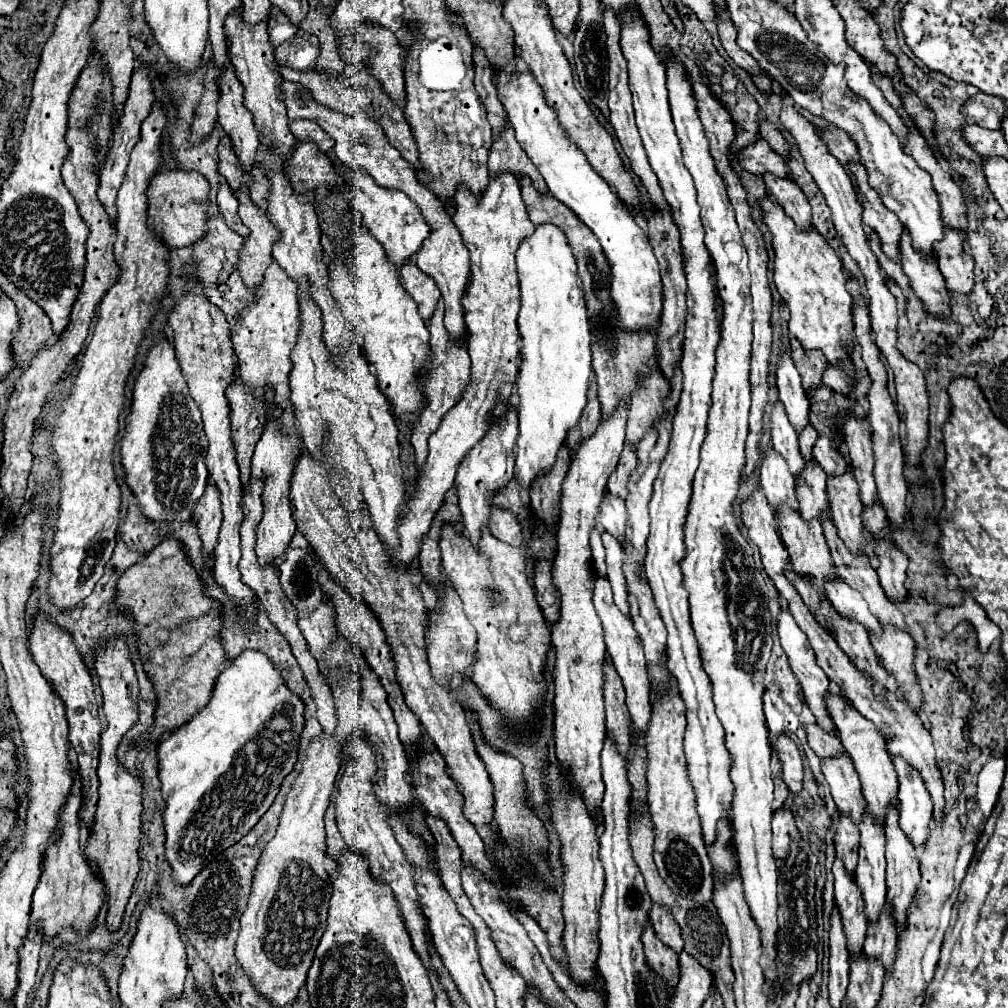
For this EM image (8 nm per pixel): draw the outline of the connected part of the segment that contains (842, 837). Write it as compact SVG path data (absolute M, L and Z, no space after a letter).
M839 812L839 822L835 830L835 850L837 856L845 862L845 868L849 874L857 868L857 848L859 848L859 828L853 824L851 816L845 812Z

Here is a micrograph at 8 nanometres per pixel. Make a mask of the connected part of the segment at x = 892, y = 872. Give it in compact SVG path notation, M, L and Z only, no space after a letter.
M889 808L887 822L887 900L893 904L897 932L903 928L905 912L915 896L919 882L919 860L907 834L899 828L899 810Z

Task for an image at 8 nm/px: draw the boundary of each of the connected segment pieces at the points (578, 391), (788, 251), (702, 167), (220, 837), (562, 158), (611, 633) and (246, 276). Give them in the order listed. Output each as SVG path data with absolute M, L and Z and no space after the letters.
M541 224L535 228L531 236L521 242L517 250L517 272L521 280L521 310L519 310L519 376L517 376L517 392L521 398L519 404L519 454L517 454L517 480L527 486L547 472L557 456L559 446L567 438L567 430L579 422L579 416L587 402L587 386L591 378L591 334L587 308L581 288L581 278L577 276L577 262L573 260L573 252L569 252L569 244L565 234L555 224Z
M769 196L761 198L759 204L763 208L763 222L773 234L773 282L791 310L789 332L805 350L821 350L831 364L839 358L847 358L853 350L853 304L849 292L845 290L847 276L843 274L841 258L817 230L797 230L795 222L783 212L781 204Z
M669 64L667 68L667 90L671 102L673 122L677 126L677 136L681 140L683 162L693 176L697 188L697 202L701 206L701 222L705 226L705 246L715 262L717 268L717 288L723 300L723 322L721 322L721 340L717 344L717 372L713 378L713 406L709 408L707 420L707 436L701 446L701 462L695 472L693 480L693 496L689 504L689 514L685 522L685 544L687 544L687 558L681 562L685 574L685 588L689 592L691 604L691 622L695 636L699 640L701 662L711 678L713 684L713 702L717 708L717 716L725 728L727 748L733 756L731 780L735 784L735 798L733 798L733 828L735 828L735 844L737 844L737 858L739 870L745 886L745 900L751 908L751 916L761 928L763 940L763 970L765 982L769 986L769 998L773 1000L771 986L777 984L777 866L773 864L771 852L771 814L773 814L773 780L771 780L771 746L767 738L767 724L763 714L763 690L765 690L765 666L771 654L771 614L767 606L767 578L763 576L761 568L753 562L753 548L741 536L739 526L733 516L731 502L737 496L739 474L745 466L745 440L747 440L747 420L749 420L749 404L751 404L751 390L749 390L749 364L751 364L751 340L753 340L753 310L751 310L751 274L747 268L747 252L741 240L741 232L735 222L735 210L727 198L725 182L719 176L713 158L709 154L709 142L705 140L705 130L701 128L701 120L697 116L697 104L693 104L693 92L689 92L689 84L685 84L685 76L681 76L679 64Z
M245 650L221 670L207 706L169 738L161 740L157 748L157 770L165 800L165 860L173 870L175 884L191 884L211 858L237 844L269 810L283 778L293 770L297 760L303 712L303 702L285 686L269 658L257 650Z
M515 48L515 58L505 62L503 66L495 68L493 76L493 84L497 88L497 96L507 112L507 120L511 124L511 128L515 130L515 138L521 144L521 148L527 152L527 156L531 158L531 162L535 164L535 168L541 172L541 176L545 178L547 186L549 186L549 194L559 200L561 204L565 204L567 208L571 208L577 218L593 230L593 234L597 236L597 240L603 246L603 252L611 264L611 298L619 310L619 316L623 320L623 324L627 328L645 328L651 330L653 324L661 318L661 274L659 274L659 264L657 258L653 254L653 248L647 240L647 234L637 226L635 218L631 216L631 212L623 206L623 202L617 198L617 194L611 190L611 186L591 168L591 164L587 162L585 156L581 156L579 148L565 136L563 126L557 120L557 112L547 104L545 100L545 92L539 86L539 82L535 80L535 76L529 72L529 66L525 64L523 68L519 68L519 52Z
M595 574L595 610L603 622L605 630L605 644L607 652L613 656L613 664L617 668L617 674L623 680L625 692L627 692L627 708L633 720L645 728L651 718L651 708L649 708L649 678L645 678L645 654L641 652L641 644L637 644L637 632L633 632L633 624L629 624L629 618L615 606L613 596L611 596L611 586L609 580L603 574Z
M239 188L235 198L239 200L239 218L249 228L249 236L243 240L243 248L239 250L237 270L245 286L253 290L269 266L271 242L277 240L277 232L273 232L273 224L269 224L265 206L253 204L247 188Z

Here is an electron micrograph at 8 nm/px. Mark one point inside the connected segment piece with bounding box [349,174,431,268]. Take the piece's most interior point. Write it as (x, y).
(389, 216)

